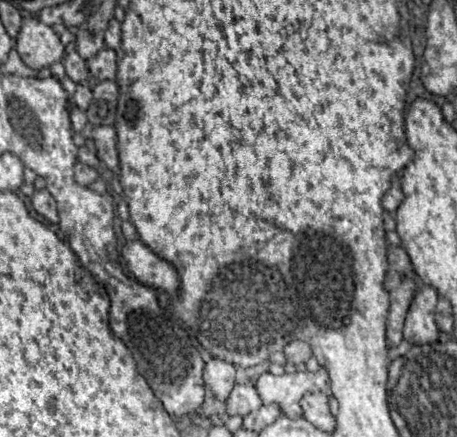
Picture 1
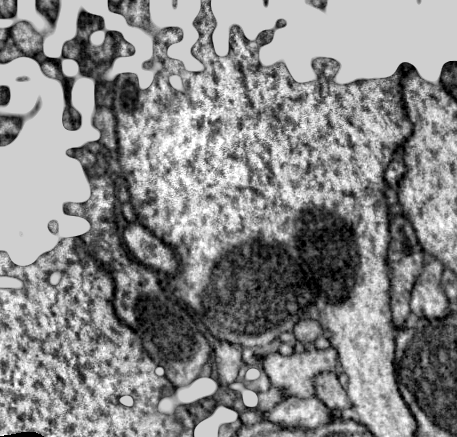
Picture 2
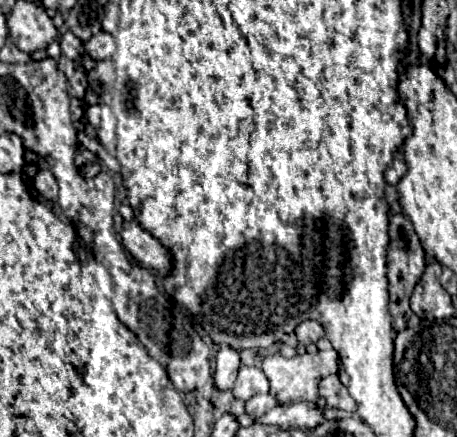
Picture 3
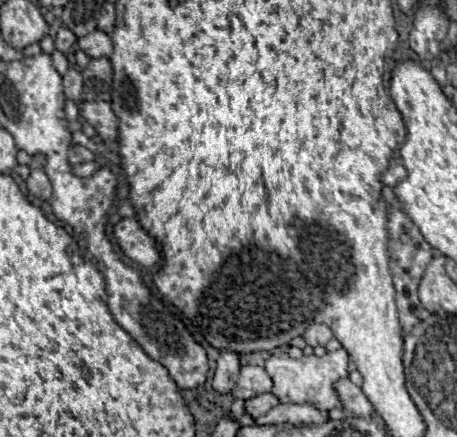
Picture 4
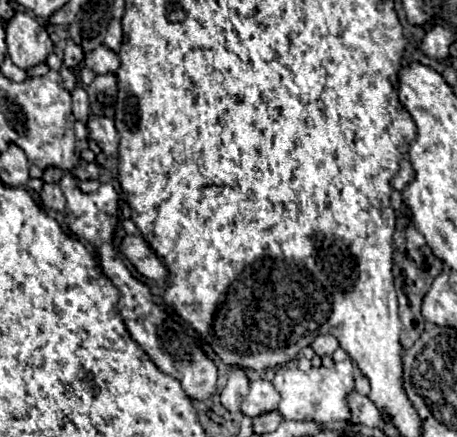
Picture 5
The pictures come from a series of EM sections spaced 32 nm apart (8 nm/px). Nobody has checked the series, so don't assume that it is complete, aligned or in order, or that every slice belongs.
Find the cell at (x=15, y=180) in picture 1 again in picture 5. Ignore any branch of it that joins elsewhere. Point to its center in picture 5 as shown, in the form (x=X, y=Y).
(x=12, y=168)

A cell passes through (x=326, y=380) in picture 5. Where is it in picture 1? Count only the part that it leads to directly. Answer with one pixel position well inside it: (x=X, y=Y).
(x=285, y=391)

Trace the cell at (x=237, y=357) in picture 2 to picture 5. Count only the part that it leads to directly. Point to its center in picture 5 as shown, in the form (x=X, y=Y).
(x=238, y=386)

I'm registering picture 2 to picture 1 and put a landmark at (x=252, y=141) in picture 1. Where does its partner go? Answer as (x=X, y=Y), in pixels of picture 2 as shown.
(x=251, y=120)

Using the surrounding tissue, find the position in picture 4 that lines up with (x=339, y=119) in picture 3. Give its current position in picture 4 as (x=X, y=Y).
(x=331, y=117)

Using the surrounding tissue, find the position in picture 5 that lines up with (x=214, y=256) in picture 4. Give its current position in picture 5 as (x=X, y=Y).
(x=226, y=268)

